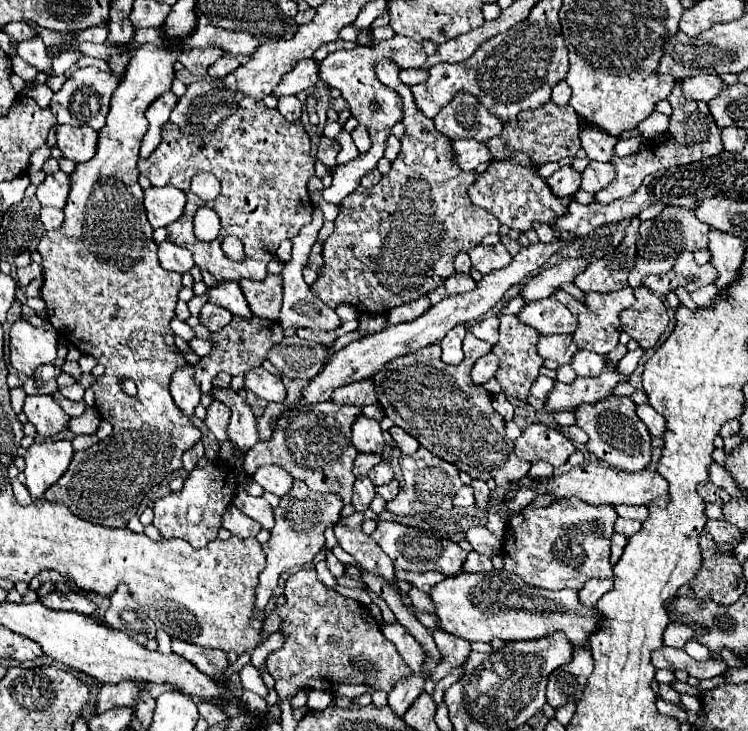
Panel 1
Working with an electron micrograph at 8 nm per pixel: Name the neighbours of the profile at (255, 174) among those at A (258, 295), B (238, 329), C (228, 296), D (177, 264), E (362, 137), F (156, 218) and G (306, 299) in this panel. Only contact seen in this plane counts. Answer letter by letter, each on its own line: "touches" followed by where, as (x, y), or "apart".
A: touches (253, 279)
B: apart
C: touches (228, 278)
D: touches (183, 247)
E: apart
F: touches (184, 195)
G: touches (305, 224)

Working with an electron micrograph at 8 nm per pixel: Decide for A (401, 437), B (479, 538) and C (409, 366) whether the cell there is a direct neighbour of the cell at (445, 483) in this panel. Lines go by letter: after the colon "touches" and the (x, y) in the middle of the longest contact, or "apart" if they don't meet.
A: touches (411, 454)
B: apart
C: touches (440, 457)

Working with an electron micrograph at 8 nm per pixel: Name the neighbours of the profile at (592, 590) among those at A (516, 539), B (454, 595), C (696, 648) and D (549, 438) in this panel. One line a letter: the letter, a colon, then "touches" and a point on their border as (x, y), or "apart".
A: touches (595, 577)
B: touches (582, 604)
C: apart
D: apart

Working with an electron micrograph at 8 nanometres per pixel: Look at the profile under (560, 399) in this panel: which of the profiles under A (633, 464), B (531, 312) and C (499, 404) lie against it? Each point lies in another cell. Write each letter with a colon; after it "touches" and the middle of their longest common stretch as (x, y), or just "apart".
A: touches (590, 404)
B: apart
C: apart

